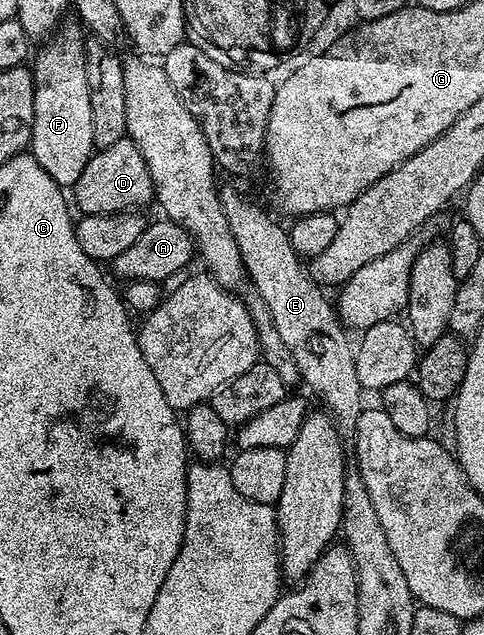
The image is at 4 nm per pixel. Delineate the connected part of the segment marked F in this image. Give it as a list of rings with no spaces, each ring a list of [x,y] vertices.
[[[63,23],[32,56],[34,121],[28,152],[44,166],[48,178],[63,186],[73,186],[78,181],[96,151],[92,138],[92,102],[88,98],[88,77],[84,74],[86,40],[81,23],[73,23]]]

